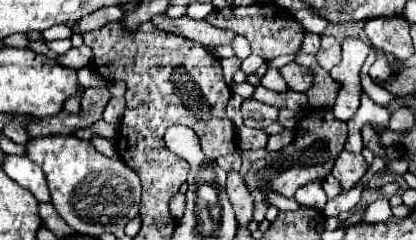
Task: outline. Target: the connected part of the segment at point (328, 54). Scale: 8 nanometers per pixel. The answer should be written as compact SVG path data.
M320 34L320 42L322 42L322 48L318 50L316 60L318 60L318 64L320 64L324 70L332 70L334 66L338 66L338 64L340 64L338 40L336 40L334 36Z

